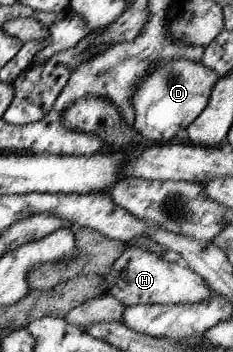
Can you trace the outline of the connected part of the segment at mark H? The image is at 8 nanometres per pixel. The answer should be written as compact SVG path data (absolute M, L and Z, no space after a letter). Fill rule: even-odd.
M126 245L123 255L112 265L111 271L106 276L108 283L108 294L117 298L125 307L130 305L193 305L208 301L213 295L211 288L204 282L204 279L196 274L190 267L182 261L171 263L158 254Z

